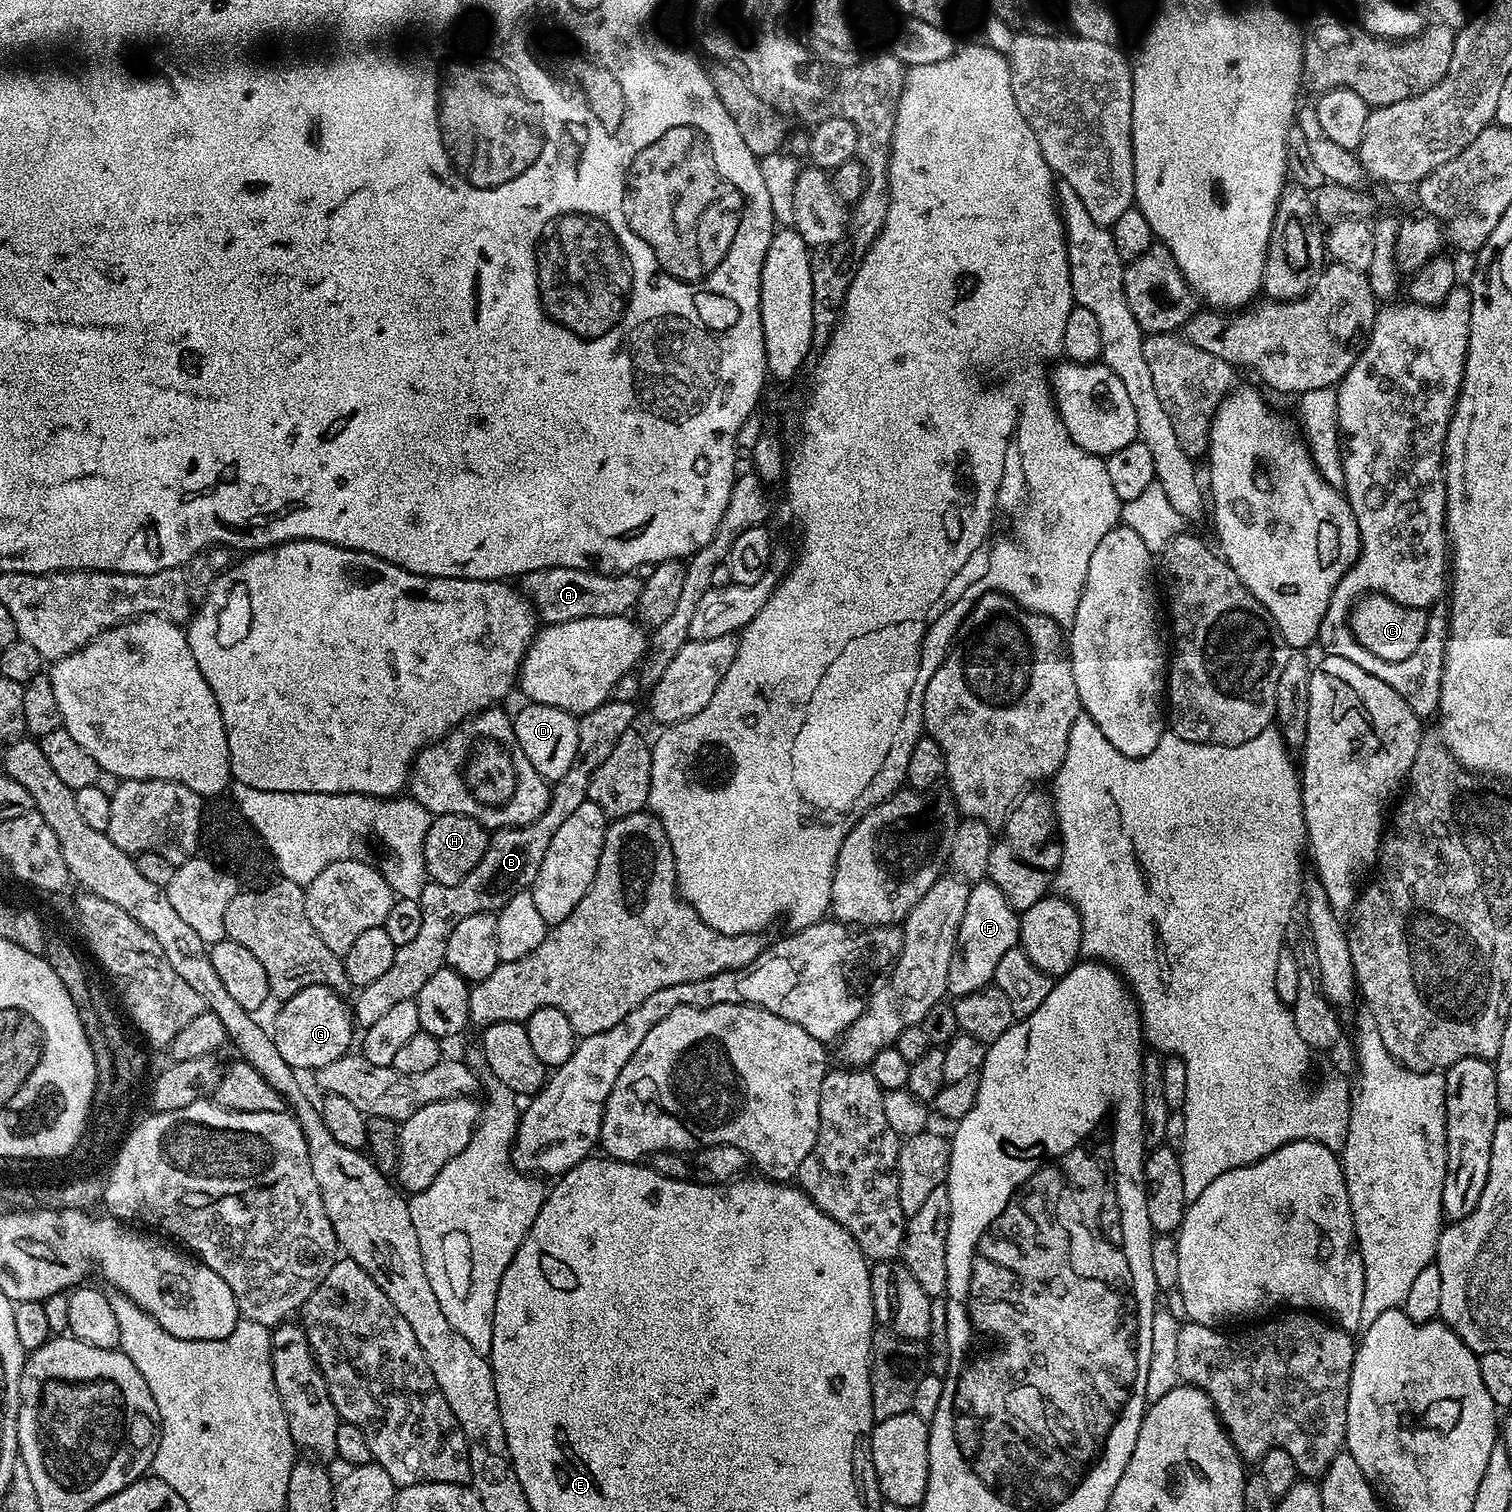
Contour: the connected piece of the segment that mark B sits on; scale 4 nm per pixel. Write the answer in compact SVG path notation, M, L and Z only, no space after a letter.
M619 698L609 699L607 704L598 706L594 710L583 713L579 717L578 726L578 754L574 754L574 762L570 762L570 770L562 774L562 778L555 781L550 792L548 808L530 824L520 824L516 828L498 828L491 833L486 854L482 854L482 862L462 878L454 886L429 882L424 885L420 895L420 909L422 910L422 926L418 934L406 946L397 948L394 954L394 963L390 970L382 974L370 986L359 989L354 1004L354 1020L361 1029L374 1026L382 1014L386 1014L398 1002L415 1000L416 995L426 986L426 981L434 975L434 970L445 967L444 955L446 942L450 934L454 934L454 926L462 922L470 914L492 912L498 910L515 892L531 889L534 878L538 874L538 866L542 866L542 858L546 858L546 849L554 839L554 834L578 806L588 799L590 778L606 757L610 750L614 750L614 742L622 738L622 734L633 727L636 720L636 707L633 701L624 701Z

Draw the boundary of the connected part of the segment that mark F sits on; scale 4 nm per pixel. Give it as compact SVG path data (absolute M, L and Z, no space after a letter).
M992 880L975 881L970 887L970 898L966 898L966 914L962 914L956 949L950 958L948 996L959 998L989 987L994 981L994 970L998 970L998 961L1006 950L1017 947L1019 943L1020 918L1016 909L1010 906L1006 894L1002 894Z

